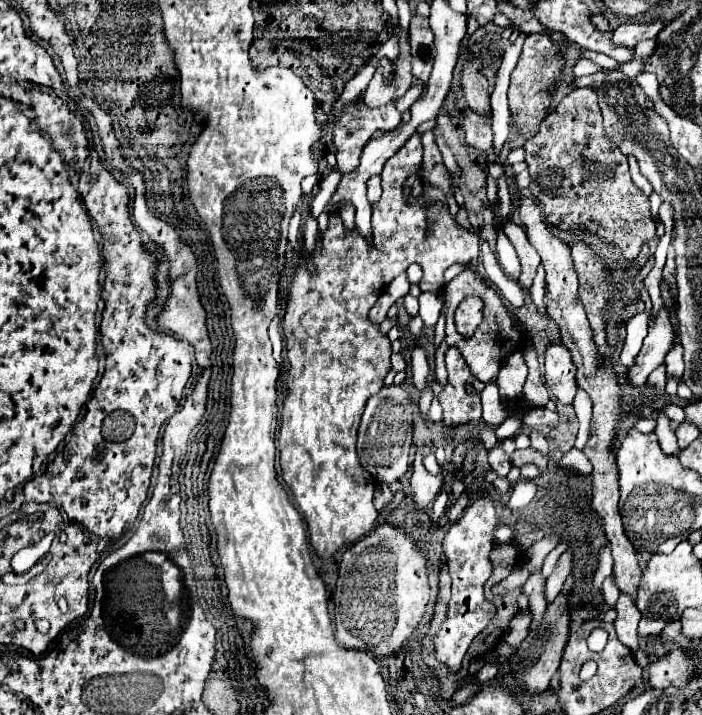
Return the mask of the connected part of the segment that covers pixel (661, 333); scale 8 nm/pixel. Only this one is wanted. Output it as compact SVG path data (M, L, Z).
M670 246L668 250L668 260L666 260L666 266L664 266L664 272L662 272L662 280L670 292L670 298L672 302L670 304L662 304L660 312L656 314L654 318L654 324L648 328L648 336L644 338L644 346L636 358L636 366L630 368L628 372L628 380L630 384L638 386L638 384L644 384L646 378L650 376L650 372L654 368L658 368L660 364L664 364L664 358L666 354L672 350L674 346L674 340L676 340L676 330L670 322L670 312L678 308L678 286L676 286L676 278L674 278L674 248Z

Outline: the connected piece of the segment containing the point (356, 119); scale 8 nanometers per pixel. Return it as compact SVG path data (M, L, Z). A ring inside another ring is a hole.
M414 80L412 86L406 90L406 94L404 94L402 98L398 98L396 102L390 102L390 104L386 104L386 106L370 108L370 106L366 106L364 102L356 102L356 104L350 102L350 104L346 104L346 106L334 116L334 122L332 122L332 124L334 124L334 144L338 146L338 152L336 152L338 164L336 164L336 168L338 168L340 172L344 172L344 174L356 170L358 158L360 158L360 154L362 154L362 150L364 150L364 144L372 138L372 134L378 132L378 130L388 132L388 130L396 128L398 122L400 122L402 112L408 110L408 108L420 98L422 92L424 92L424 82L422 82L422 80Z

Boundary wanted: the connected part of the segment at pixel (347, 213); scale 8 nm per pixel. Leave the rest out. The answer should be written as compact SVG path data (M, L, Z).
M351 204L342 205L339 209L339 215L346 228L352 229L354 227L355 208Z

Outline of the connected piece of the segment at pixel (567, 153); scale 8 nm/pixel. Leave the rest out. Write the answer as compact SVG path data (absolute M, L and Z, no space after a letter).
M578 88L572 94L568 94L542 122L540 132L524 142L526 152L526 164L530 170L530 196L542 206L544 220L560 230L586 230L598 234L604 242L614 244L614 248L620 248L620 270L628 272L632 262L638 258L642 244L650 242L654 238L654 220L650 216L650 202L648 196L642 194L640 188L634 186L628 172L628 158L606 138L604 126L602 126L602 110L598 106L598 96L592 88Z

